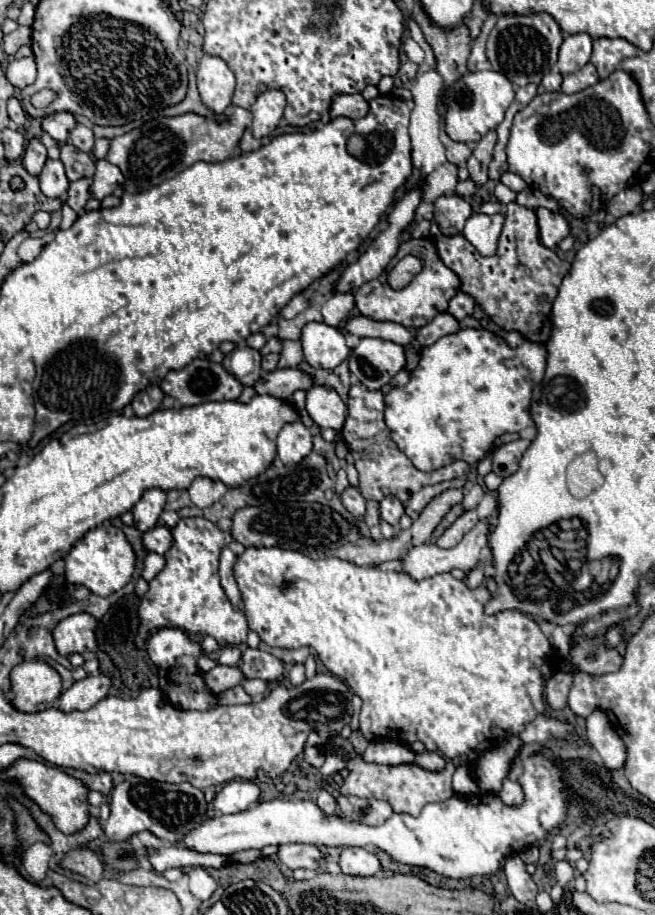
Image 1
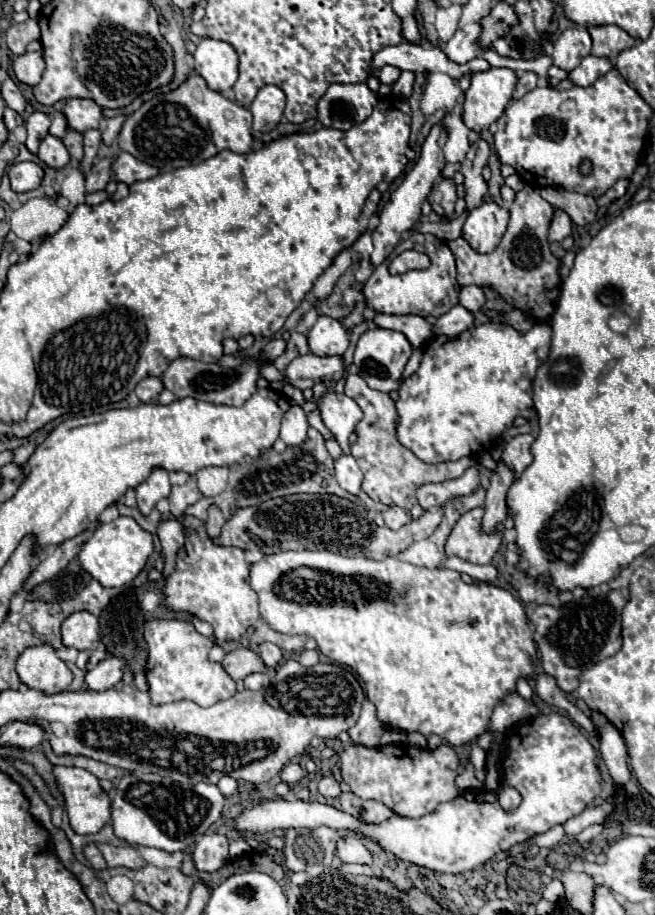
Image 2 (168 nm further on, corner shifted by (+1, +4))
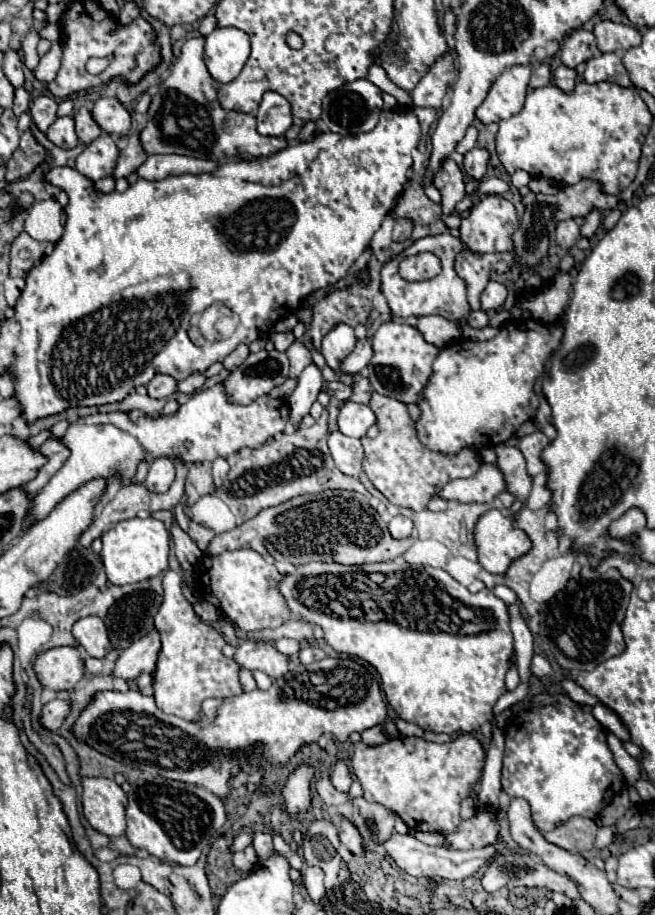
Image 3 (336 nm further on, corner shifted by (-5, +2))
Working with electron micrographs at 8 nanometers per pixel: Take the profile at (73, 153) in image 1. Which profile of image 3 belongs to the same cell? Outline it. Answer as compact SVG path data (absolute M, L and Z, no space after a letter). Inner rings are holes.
M81 106L79 112L75 114L75 128L77 128L77 136L81 142L89 144L93 142L95 138L99 138L101 134L101 128L99 124L91 118L91 110L87 106Z

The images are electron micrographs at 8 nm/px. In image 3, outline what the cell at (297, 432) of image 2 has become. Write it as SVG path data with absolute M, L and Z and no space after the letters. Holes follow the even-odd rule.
M309 364L301 376L295 392L289 398L289 418L293 424L299 424L305 414L309 414L311 404L317 400L317 394L321 392L321 368L317 364Z

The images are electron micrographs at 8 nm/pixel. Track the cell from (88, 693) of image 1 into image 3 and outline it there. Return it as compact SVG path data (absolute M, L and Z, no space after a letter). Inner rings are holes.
M151 630L129 648L125 648L115 664L115 676L123 680L137 678L141 672L153 672L159 654L159 632Z

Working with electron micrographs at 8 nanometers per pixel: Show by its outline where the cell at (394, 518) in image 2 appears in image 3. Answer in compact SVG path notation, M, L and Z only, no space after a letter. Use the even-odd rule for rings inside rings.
M395 516L389 522L389 532L393 538L409 538L413 536L413 522L405 516Z

